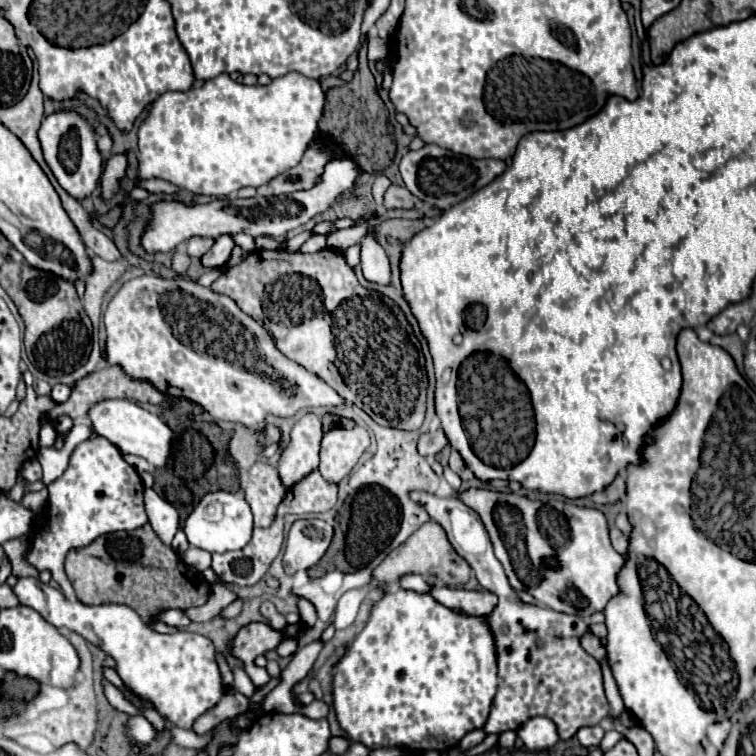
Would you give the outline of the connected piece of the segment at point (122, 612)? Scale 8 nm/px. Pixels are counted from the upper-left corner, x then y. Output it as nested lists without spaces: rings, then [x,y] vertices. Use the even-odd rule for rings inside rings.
[[[19,578],[17,586],[13,588],[13,592],[17,594],[19,602],[33,608],[35,612],[39,612],[47,622],[51,622],[53,626],[61,628],[65,626],[71,632],[77,632],[79,636],[83,636],[87,642],[99,646],[103,652],[107,652],[115,662],[117,662],[117,674],[123,678],[123,682],[127,684],[127,688],[137,694],[139,698],[151,700],[155,710],[171,724],[179,726],[179,728],[191,728],[193,722],[207,712],[209,708],[213,708],[221,696],[223,696],[223,680],[221,680],[221,672],[219,666],[215,662],[215,648],[213,642],[205,636],[193,634],[193,632],[173,632],[173,634],[157,634],[149,628],[149,624],[141,622],[141,618],[129,608],[129,606],[121,606],[121,604],[101,604],[101,606],[87,606],[79,600],[71,602],[65,598],[65,594],[49,584],[43,584],[37,578]]]

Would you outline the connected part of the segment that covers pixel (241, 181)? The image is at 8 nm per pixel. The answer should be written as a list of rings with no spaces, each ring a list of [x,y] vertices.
[[[297,72],[279,76],[267,86],[245,86],[233,82],[227,74],[219,74],[199,88],[191,88],[187,92],[165,92],[151,104],[147,118],[137,130],[139,178],[161,178],[193,194],[219,198],[229,196],[245,186],[259,188],[299,164],[307,146],[319,134],[323,106],[325,94],[319,80],[307,78]]]

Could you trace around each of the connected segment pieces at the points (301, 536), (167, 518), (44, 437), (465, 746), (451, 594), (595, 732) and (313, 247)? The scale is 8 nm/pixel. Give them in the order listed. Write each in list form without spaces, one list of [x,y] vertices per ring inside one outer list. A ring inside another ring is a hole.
[[[295,520],[287,536],[287,548],[283,556],[285,572],[295,574],[297,570],[307,570],[315,566],[327,552],[331,536],[333,526],[325,520]]]
[[[147,488],[145,490],[145,512],[149,516],[149,524],[157,532],[157,536],[165,542],[171,544],[175,532],[179,530],[179,514],[177,510],[163,500],[155,490]]]
[[[43,420],[43,426],[41,426],[41,446],[47,446],[47,448],[53,448],[55,446],[55,438],[57,438],[57,432],[55,428],[51,426],[51,422]]]
[[[473,730],[473,732],[469,732],[469,734],[459,742],[459,748],[461,748],[461,750],[469,750],[469,748],[481,744],[481,742],[485,740],[485,736],[487,736],[487,734],[485,734],[483,730]]]
[[[432,586],[431,595],[451,610],[473,614],[473,616],[487,616],[497,606],[497,596],[487,590],[469,592],[463,588]]]
[[[585,726],[585,728],[579,728],[575,736],[585,748],[597,746],[601,742],[601,738],[603,738],[603,728],[601,726]]]
[[[313,234],[299,250],[301,252],[319,252],[325,248],[325,236],[319,236],[319,234]]]

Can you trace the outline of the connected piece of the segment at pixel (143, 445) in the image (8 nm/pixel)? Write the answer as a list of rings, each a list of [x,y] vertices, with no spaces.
[[[103,400],[89,410],[89,420],[93,422],[93,430],[97,430],[99,436],[107,438],[119,450],[141,456],[157,468],[167,466],[167,462],[171,458],[171,448],[173,448],[173,430],[167,426],[165,420],[161,420],[157,414],[151,414],[149,410],[141,408],[137,402]]]

